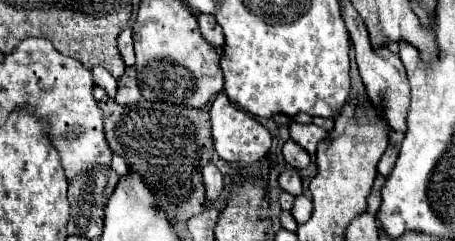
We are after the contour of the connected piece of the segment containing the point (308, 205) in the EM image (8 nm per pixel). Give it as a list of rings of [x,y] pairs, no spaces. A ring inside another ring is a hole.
[[[298,196],[294,200],[294,208],[292,208],[292,216],[296,218],[298,224],[304,224],[310,220],[312,216],[312,200],[308,200],[306,196]]]

